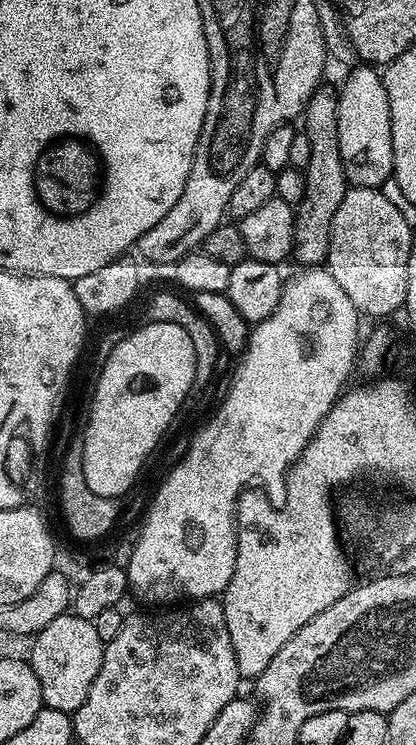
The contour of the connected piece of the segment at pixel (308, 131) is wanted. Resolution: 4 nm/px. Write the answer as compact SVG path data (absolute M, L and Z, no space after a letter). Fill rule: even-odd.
M316 91L302 113L302 121L304 120L302 132L303 135L310 138L310 166L304 169L306 195L302 198L302 202L295 205L294 208L296 214L294 260L297 260L300 266L320 266L327 261L330 250L330 226L334 226L334 214L337 213L342 198L346 198L350 187L350 181L344 169L345 162L342 158L342 150L338 146L338 96L335 91L324 91Z

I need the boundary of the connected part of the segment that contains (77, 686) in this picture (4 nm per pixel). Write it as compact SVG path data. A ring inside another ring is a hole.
M75 614L54 618L34 636L32 642L30 663L42 690L43 707L69 714L76 712L78 706L86 702L86 694L90 694L90 686L94 686L98 670L102 670L106 642L98 638L98 630L92 621L83 620Z

